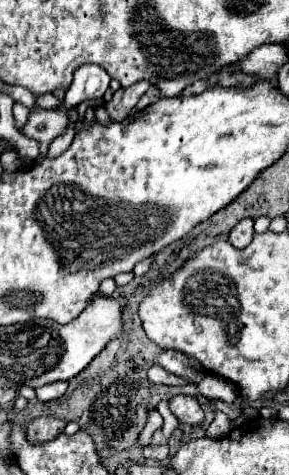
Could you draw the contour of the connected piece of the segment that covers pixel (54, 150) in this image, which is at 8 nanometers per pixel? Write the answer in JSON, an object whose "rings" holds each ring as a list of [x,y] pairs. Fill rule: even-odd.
{"rings":[[[74,107],[74,109],[72,109],[72,121],[70,121],[68,131],[66,131],[62,137],[56,137],[56,139],[52,141],[52,145],[50,145],[50,149],[48,149],[48,157],[58,157],[58,155],[62,155],[62,153],[70,147],[70,143],[72,143],[72,139],[74,139],[74,123],[76,123],[76,119],[78,119],[78,111],[76,111],[76,107]]]}

